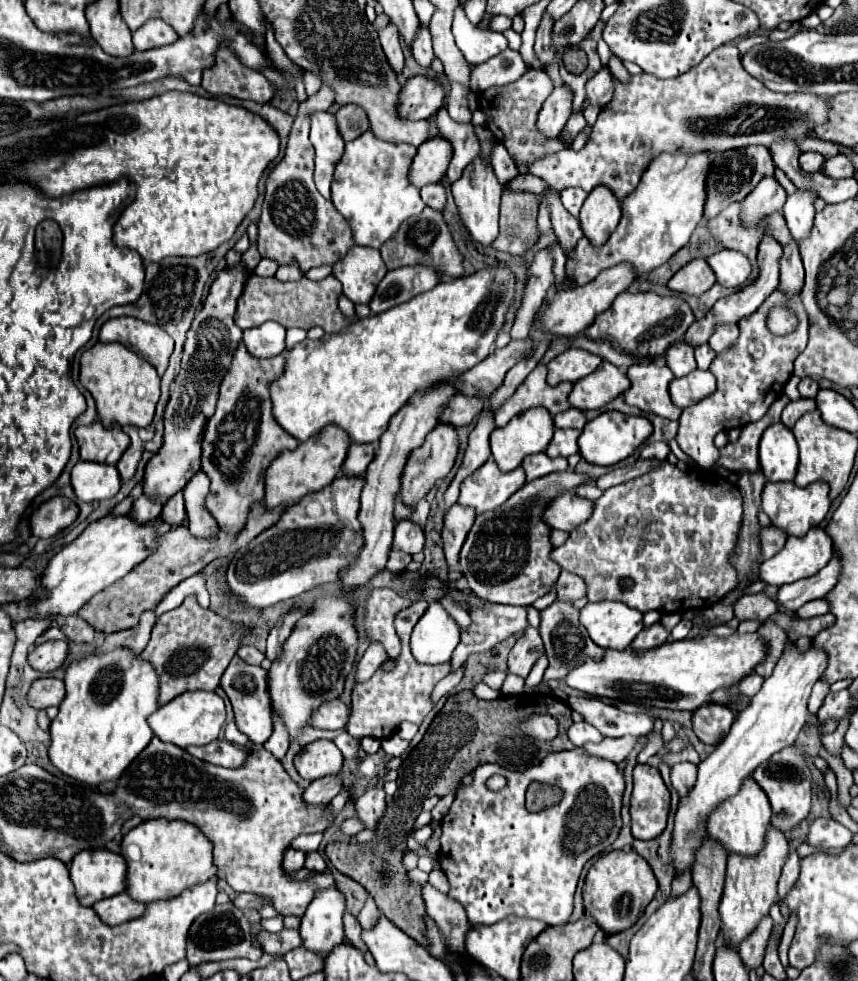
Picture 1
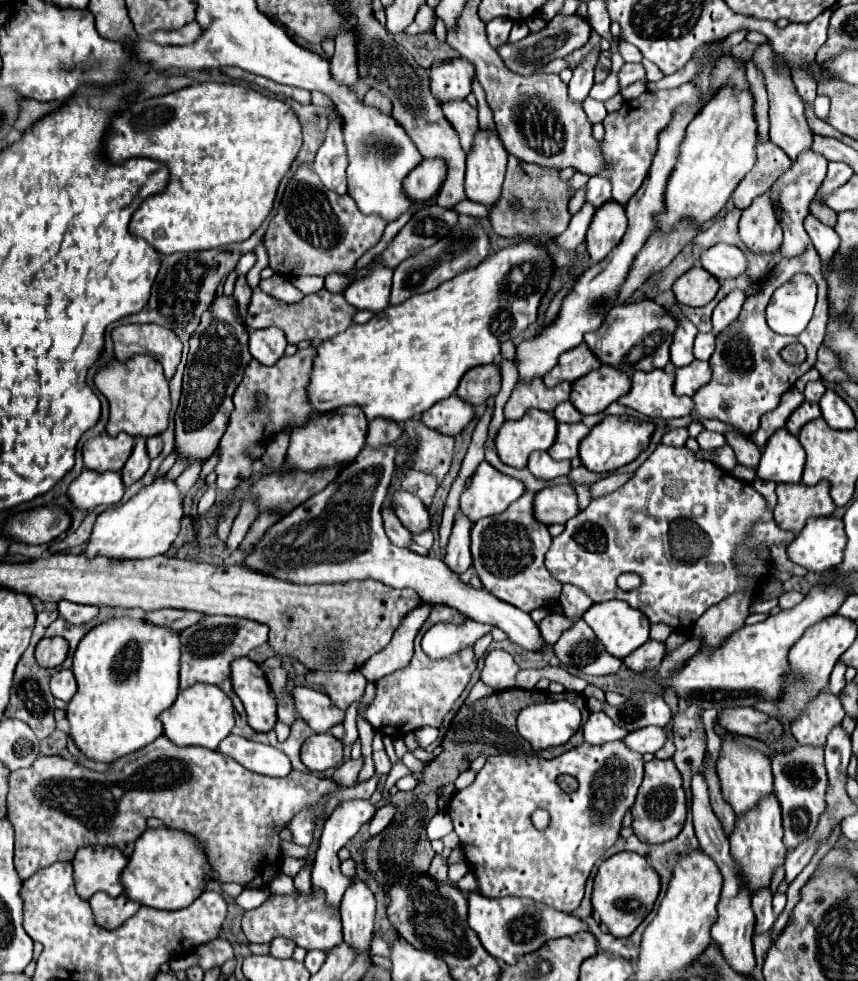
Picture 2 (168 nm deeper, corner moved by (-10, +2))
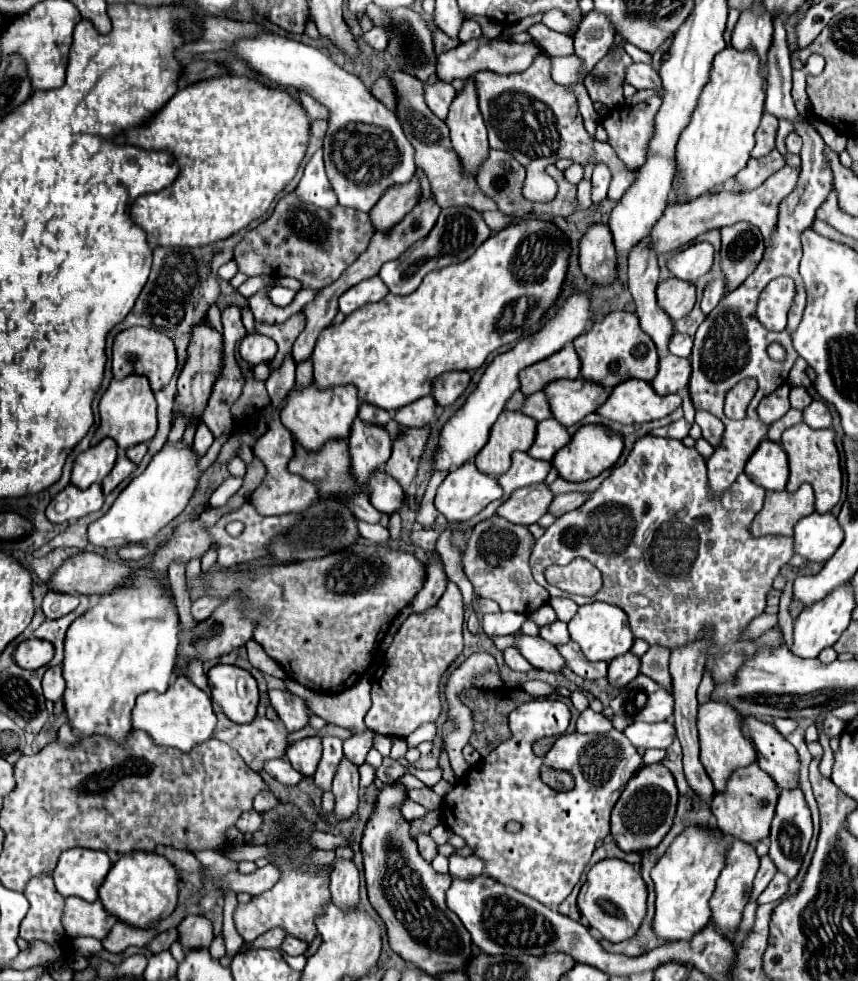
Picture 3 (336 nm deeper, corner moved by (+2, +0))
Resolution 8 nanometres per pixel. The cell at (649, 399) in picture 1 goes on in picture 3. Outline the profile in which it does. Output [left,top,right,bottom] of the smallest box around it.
[596,378,682,424]

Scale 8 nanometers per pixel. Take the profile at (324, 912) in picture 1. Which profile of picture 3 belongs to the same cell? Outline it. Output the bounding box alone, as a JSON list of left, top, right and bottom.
[332,758,358,820]

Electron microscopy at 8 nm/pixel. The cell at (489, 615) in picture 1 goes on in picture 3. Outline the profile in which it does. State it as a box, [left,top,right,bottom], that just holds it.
[540,622,570,646]

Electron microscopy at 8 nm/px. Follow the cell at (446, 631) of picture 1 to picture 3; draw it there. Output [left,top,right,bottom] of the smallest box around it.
[484,612,526,636]

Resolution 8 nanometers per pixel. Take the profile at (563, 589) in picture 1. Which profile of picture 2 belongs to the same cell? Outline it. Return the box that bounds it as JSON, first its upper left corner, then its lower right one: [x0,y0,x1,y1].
[560,584,594,620]

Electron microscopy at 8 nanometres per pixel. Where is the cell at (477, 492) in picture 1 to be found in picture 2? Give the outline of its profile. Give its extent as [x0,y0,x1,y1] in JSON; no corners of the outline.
[460,460,526,522]

